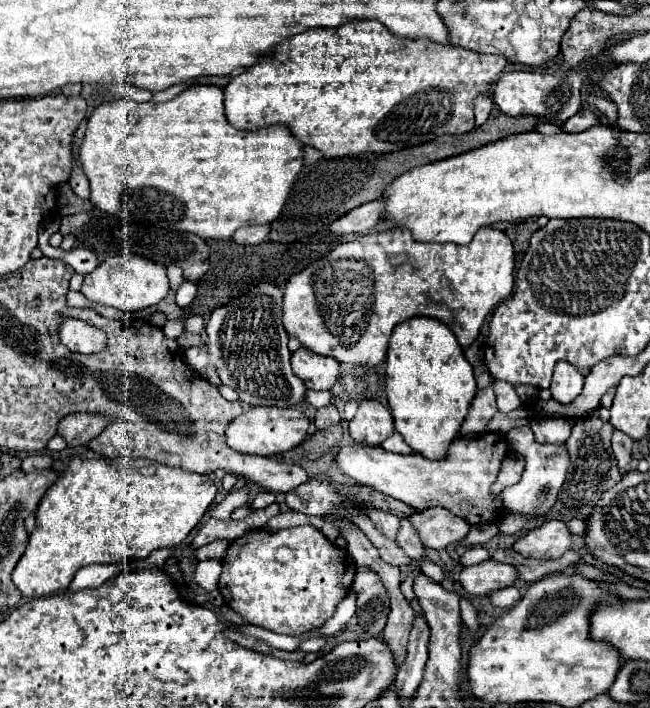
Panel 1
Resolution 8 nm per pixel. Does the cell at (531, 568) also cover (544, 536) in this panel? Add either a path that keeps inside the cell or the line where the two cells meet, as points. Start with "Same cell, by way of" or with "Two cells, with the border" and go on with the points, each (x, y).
Two cells, with the border (513, 548), (513, 551), (520, 553), (522, 556), (525, 556), (526, 558), (544, 560), (559, 559), (566, 552), (571, 550)

